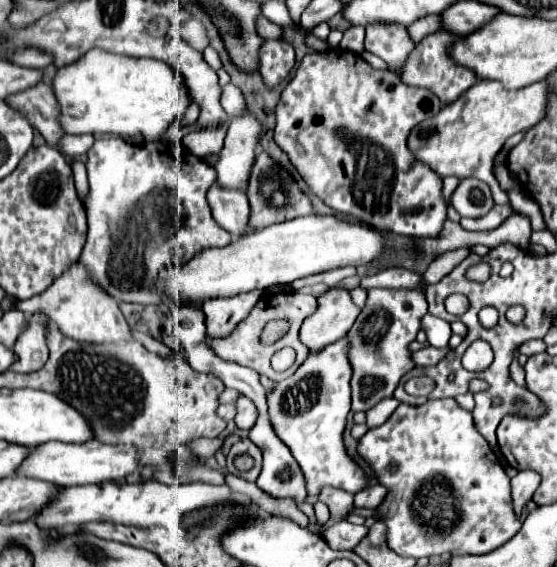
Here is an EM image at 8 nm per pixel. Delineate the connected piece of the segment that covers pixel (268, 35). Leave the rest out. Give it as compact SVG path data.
M260 17L258 19L258 35L264 37L264 39L282 39L284 31L282 31L280 25L268 21L266 17Z

